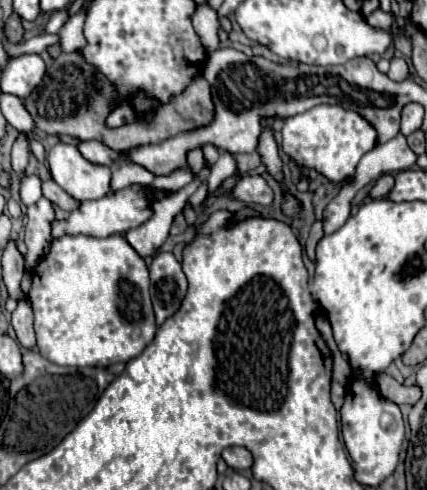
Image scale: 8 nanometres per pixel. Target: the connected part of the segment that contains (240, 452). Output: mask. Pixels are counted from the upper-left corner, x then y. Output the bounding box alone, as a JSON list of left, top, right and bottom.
[222,446,252,470]

